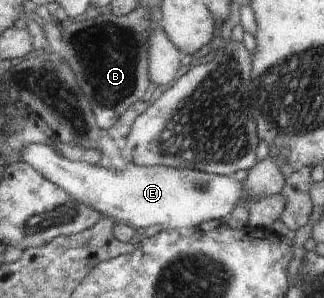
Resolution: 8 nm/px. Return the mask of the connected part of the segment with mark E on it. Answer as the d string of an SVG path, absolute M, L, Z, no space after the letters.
M43 143L26 144L22 150L22 160L29 163L46 179L65 189L73 198L98 210L102 216L131 225L135 230L161 225L167 230L191 229L198 227L201 222L213 220L213 218L221 221L246 198L244 184L230 176L216 175L195 169L139 166L134 162L131 162L124 172L117 172L101 167L100 164L96 166L85 161L72 161L63 157L53 145Z

